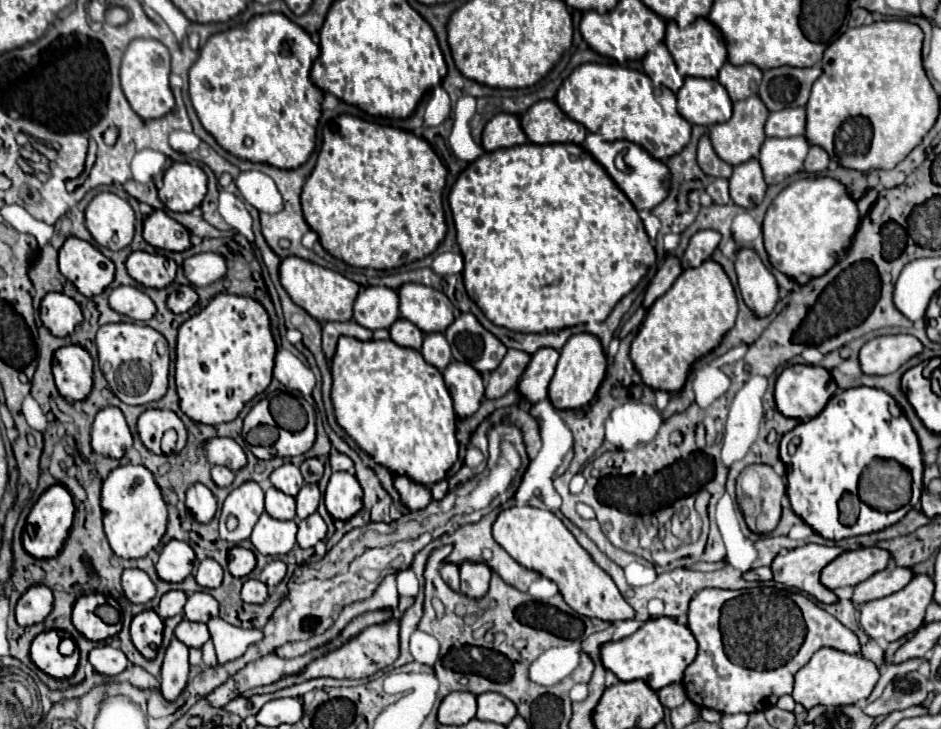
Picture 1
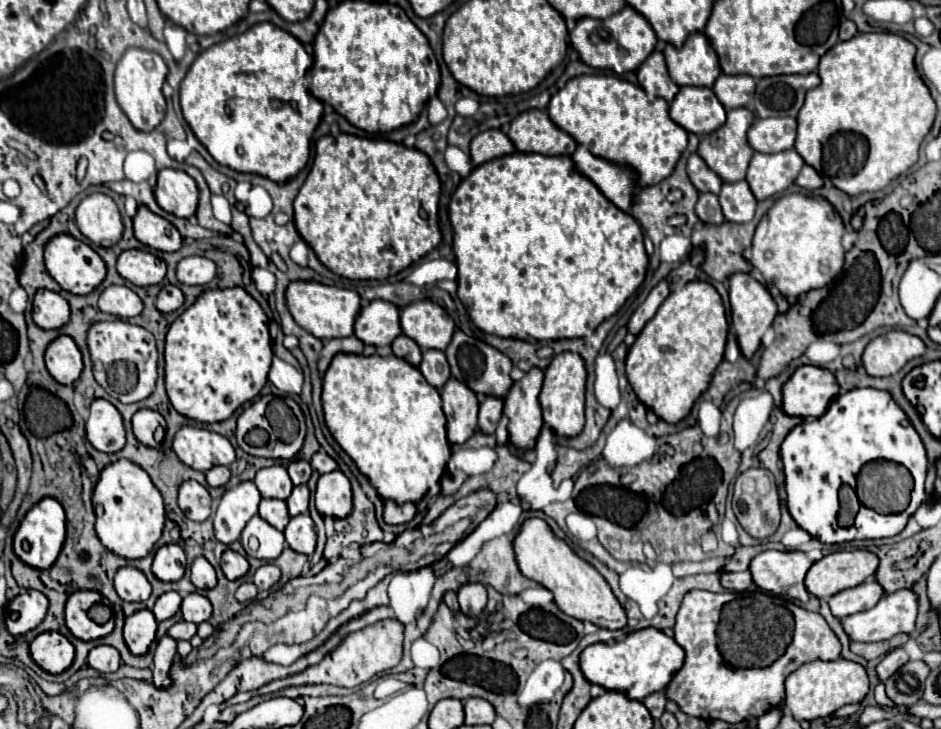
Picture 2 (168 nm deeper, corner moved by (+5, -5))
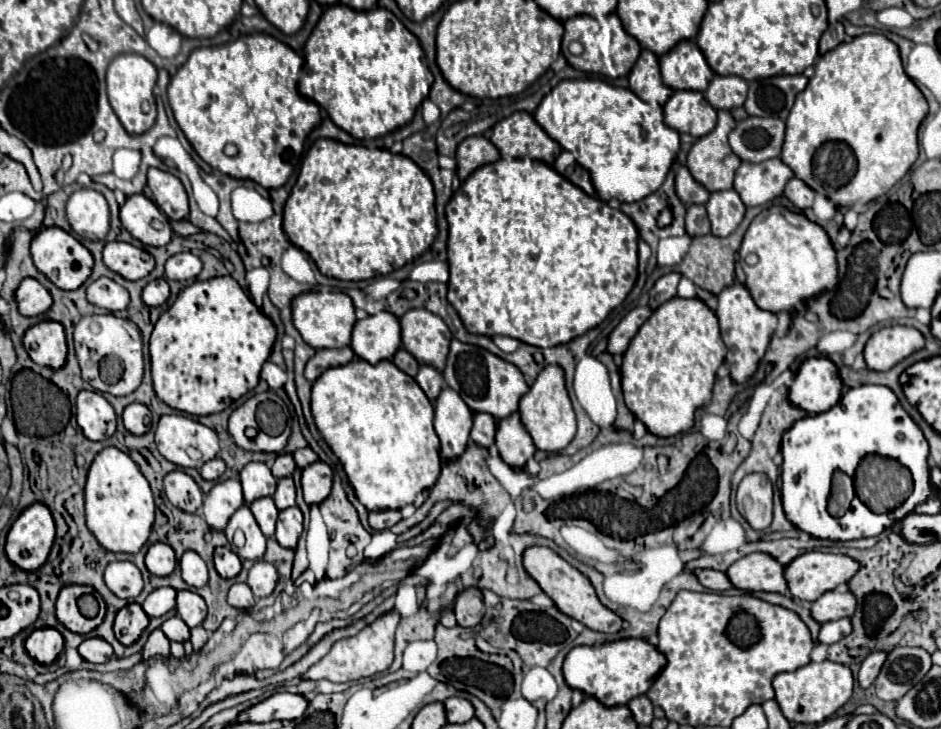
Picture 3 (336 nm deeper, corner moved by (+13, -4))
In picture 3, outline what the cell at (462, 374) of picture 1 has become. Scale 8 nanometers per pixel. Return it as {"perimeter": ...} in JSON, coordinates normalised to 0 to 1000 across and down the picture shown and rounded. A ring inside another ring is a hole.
{"perimeter":[[[477,529],[469,535],[462,554],[462,593],[469,604],[469,628],[486,631],[498,606],[503,565]]]}

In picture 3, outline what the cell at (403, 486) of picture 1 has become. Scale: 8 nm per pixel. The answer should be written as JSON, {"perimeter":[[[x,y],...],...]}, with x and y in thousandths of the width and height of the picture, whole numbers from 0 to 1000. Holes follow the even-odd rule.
{"perimeter":[[[407,700],[407,702],[394,702],[392,705],[392,722],[396,727],[411,727],[420,722],[426,713],[424,700]]]}

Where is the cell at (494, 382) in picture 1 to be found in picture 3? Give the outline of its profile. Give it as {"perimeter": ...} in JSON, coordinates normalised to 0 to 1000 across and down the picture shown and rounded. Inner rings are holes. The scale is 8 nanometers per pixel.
{"perimeter":[[[505,568],[503,573],[503,590],[501,590],[501,604],[513,615],[520,615],[526,609],[526,579],[520,568]]]}

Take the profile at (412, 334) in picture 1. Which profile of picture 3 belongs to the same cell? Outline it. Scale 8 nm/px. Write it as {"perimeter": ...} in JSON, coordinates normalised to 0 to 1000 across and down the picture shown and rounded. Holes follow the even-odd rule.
{"perimeter":[[[424,480],[422,486],[420,486],[420,491],[418,491],[418,499],[424,505],[424,508],[428,508],[430,513],[435,513],[435,516],[443,516],[443,510],[445,510],[445,497],[433,483],[433,480]]]}

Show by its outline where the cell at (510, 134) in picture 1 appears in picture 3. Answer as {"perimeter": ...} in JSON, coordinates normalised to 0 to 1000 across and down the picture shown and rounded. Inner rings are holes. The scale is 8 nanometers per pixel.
{"perimeter":[[[498,187],[494,189],[488,203],[486,203],[486,241],[490,250],[496,247],[496,241],[501,236],[505,236],[507,230],[526,222],[530,217],[528,203],[513,187]]]}

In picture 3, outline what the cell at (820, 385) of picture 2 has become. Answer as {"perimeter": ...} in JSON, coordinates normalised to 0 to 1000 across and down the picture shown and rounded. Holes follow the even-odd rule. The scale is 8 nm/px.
{"perimeter":[[[860,491],[851,499],[843,521],[838,549],[860,568],[870,568],[892,551],[894,532],[896,524],[892,508],[881,491]]]}

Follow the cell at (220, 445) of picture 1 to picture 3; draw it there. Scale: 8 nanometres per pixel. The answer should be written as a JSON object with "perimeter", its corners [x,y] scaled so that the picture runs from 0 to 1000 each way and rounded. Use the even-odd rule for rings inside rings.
{"perimeter":[[[182,568],[182,571],[171,571],[167,590],[165,590],[165,609],[169,623],[194,642],[214,642],[220,631],[226,631],[233,626],[233,601],[228,590],[216,584],[214,579],[207,579],[199,571],[192,568]]]}

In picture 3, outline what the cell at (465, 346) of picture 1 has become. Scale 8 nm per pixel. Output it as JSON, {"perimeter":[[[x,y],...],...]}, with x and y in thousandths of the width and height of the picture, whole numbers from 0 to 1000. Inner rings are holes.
{"perimeter":[[[484,464],[479,466],[479,480],[477,480],[475,502],[471,508],[471,519],[503,565],[518,565],[524,571],[526,579],[532,579],[535,573],[549,565],[549,554],[554,543],[562,538],[562,529],[549,502],[537,497],[535,491],[509,475],[501,475]]]}

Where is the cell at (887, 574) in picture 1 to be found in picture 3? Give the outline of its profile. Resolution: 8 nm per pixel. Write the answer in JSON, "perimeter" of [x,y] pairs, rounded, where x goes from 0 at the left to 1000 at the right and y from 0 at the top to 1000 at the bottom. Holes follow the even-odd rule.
{"perimeter":[[[892,802],[887,809],[877,812],[870,823],[862,829],[862,845],[870,856],[877,856],[877,853],[902,848],[906,842],[906,834],[909,834],[906,818],[902,818],[900,805],[897,804],[894,809],[894,802]]]}

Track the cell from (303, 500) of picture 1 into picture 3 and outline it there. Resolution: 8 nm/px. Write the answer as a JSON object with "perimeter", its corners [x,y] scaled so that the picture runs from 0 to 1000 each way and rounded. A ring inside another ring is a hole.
{"perimeter":[[[296,656],[294,658],[294,675],[290,678],[290,686],[292,686],[292,694],[296,700],[313,694],[313,664],[311,664],[311,656]]]}

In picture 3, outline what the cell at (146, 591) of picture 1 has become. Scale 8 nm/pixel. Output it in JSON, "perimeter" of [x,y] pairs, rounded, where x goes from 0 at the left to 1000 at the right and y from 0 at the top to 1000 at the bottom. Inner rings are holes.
{"perimeter":[[[116,771],[112,801],[126,820],[143,820],[152,809],[152,793],[141,771]]]}

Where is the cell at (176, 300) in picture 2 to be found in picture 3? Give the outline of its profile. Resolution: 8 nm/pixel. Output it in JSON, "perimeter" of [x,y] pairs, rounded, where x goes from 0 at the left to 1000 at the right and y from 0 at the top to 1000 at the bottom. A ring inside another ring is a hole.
{"perimeter":[[[169,381],[169,384],[163,384],[158,387],[154,395],[152,395],[152,414],[156,420],[169,420],[173,417],[175,412],[180,409],[180,390]]]}

